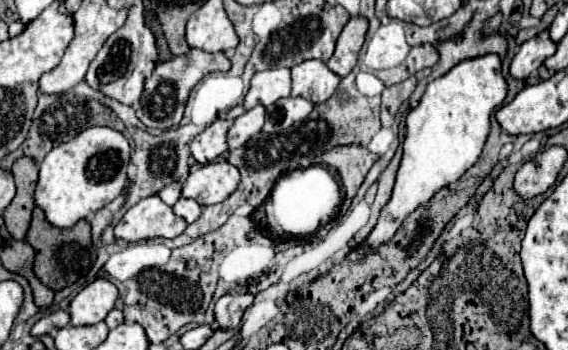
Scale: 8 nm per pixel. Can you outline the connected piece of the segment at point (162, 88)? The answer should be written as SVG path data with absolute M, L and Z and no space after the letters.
M191 48L187 54L175 56L167 62L159 62L153 70L153 74L145 80L145 90L141 96L141 104L137 108L137 118L147 126L147 128L161 128L167 130L175 124L181 122L183 118L183 110L185 110L185 102L187 96L191 92L191 88L209 72L217 72L217 70L229 70L231 62L223 52L203 52L199 48Z

